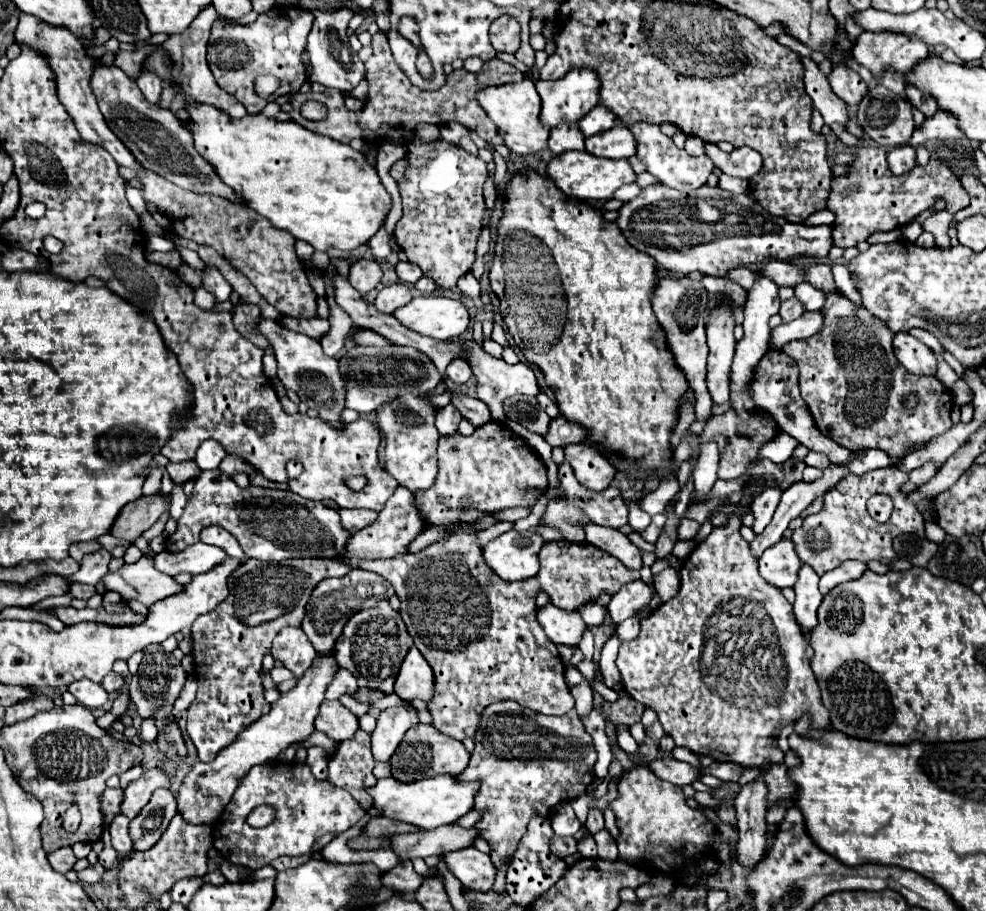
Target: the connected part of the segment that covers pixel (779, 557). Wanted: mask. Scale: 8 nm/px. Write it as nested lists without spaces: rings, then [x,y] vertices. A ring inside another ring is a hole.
[[[782,540],[770,546],[768,550],[764,550],[762,558],[758,560],[760,576],[772,586],[776,586],[778,590],[794,586],[800,566],[802,562],[798,554],[794,552],[792,540]]]

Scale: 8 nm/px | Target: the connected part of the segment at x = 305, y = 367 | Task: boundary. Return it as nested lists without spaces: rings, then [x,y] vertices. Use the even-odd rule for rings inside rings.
[[[262,318],[258,324],[258,330],[274,346],[274,352],[278,358],[278,378],[282,380],[282,384],[288,390],[294,390],[308,408],[318,410],[318,416],[322,416],[322,422],[328,422],[330,426],[336,426],[336,430],[342,430],[342,426],[346,426],[340,418],[340,412],[344,410],[344,404],[346,404],[346,388],[344,388],[346,380],[338,370],[338,360],[326,356],[320,348],[320,342],[304,334],[290,332],[274,320]]]

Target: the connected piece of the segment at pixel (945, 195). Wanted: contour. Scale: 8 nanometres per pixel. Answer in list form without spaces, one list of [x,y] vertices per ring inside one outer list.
[[[858,146],[854,150],[854,160],[846,174],[832,178],[830,198],[826,208],[834,212],[834,246],[848,248],[866,240],[874,232],[888,232],[902,228],[912,222],[918,214],[934,208],[936,200],[944,200],[946,210],[956,214],[970,202],[968,192],[962,188],[958,176],[942,162],[930,160],[926,166],[914,166],[908,174],[894,176],[886,164],[884,148]]]

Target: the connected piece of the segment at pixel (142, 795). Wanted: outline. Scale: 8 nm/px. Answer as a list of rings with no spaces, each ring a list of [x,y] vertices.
[[[150,768],[146,770],[136,782],[132,782],[126,788],[126,796],[122,802],[122,814],[128,816],[130,820],[134,820],[138,816],[138,812],[148,804],[152,792],[156,788],[160,788],[160,784],[172,784],[170,776],[166,776],[160,768]]]

